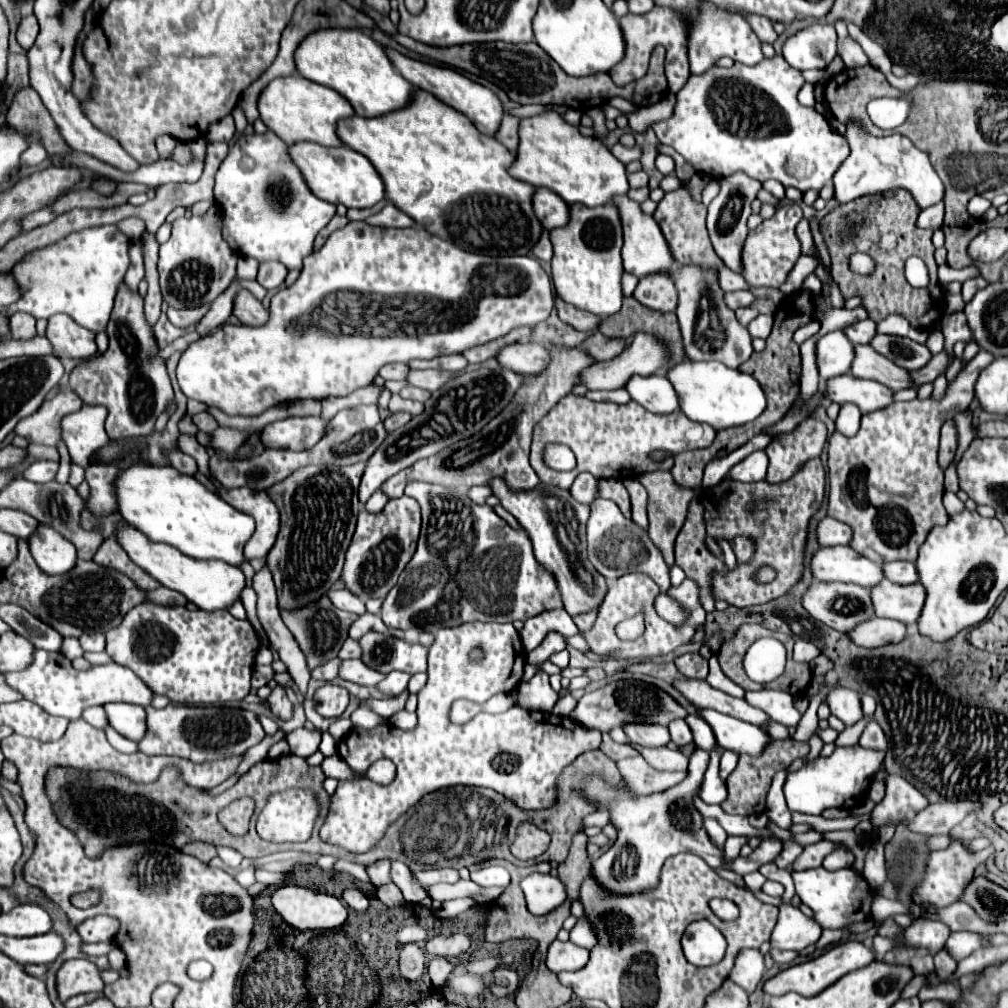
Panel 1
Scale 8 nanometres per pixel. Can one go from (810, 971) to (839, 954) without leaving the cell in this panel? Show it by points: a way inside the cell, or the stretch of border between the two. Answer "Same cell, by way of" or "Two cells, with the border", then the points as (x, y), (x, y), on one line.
Same cell, by way of (826, 966)

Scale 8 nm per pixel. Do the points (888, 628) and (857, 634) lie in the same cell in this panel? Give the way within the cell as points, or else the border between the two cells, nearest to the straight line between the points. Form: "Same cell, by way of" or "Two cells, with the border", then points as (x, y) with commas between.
Same cell, by way of (872, 635)

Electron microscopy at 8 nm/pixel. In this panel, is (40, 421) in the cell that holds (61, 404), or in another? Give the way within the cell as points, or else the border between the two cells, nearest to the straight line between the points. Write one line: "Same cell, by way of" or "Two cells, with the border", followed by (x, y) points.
Same cell, by way of (50, 411)

